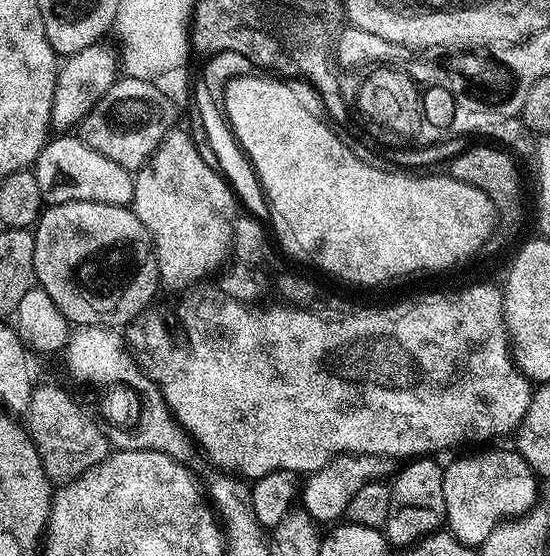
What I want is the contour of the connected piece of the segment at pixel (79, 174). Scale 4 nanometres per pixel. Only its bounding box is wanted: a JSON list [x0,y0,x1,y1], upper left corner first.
[34,135,134,207]

